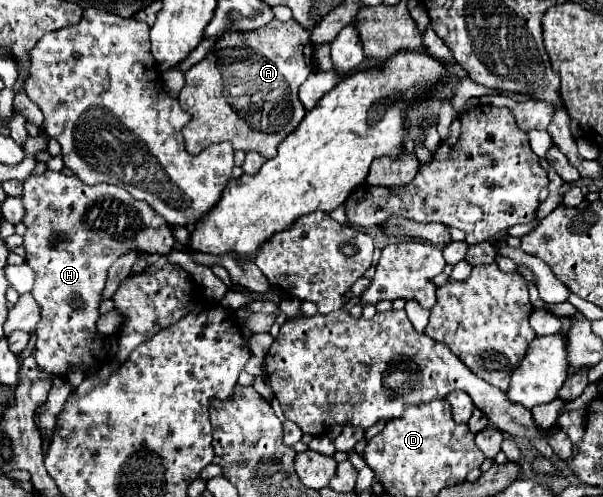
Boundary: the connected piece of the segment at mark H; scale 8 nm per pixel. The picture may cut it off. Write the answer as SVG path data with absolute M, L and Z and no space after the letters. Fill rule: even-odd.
M46 170L24 180L24 250L26 264L34 270L34 300L40 304L34 356L40 370L66 376L74 368L102 366L104 336L96 330L98 306L106 274L122 254L136 250L148 254L170 254L176 238L172 226L152 212L148 204L132 198L124 188L112 184L86 186L76 176Z

